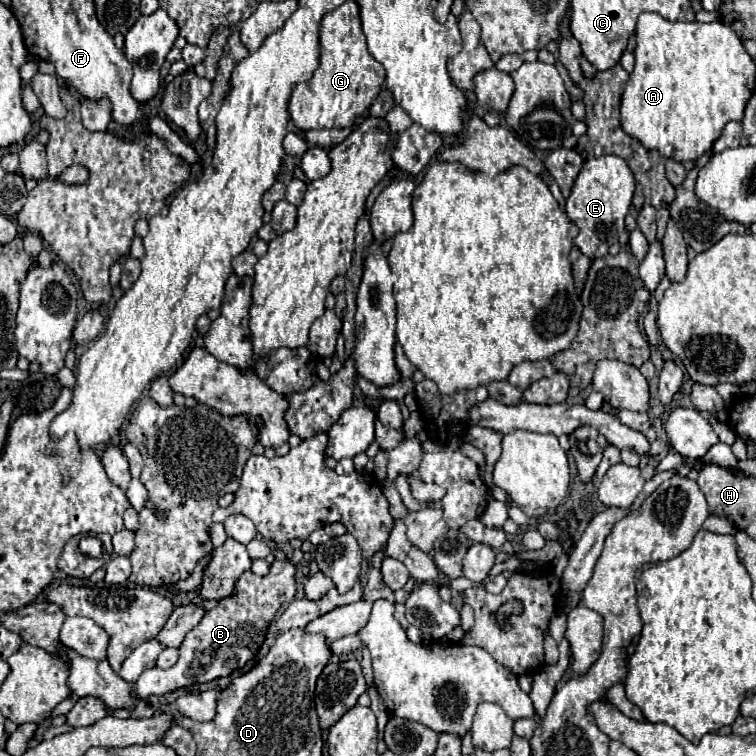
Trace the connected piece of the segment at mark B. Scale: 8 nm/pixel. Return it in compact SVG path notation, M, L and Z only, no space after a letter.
M276 560L270 566L268 576L256 576L252 570L244 572L240 580L236 582L236 592L232 596L220 600L206 616L200 620L200 624L190 630L182 642L180 658L172 668L150 668L146 670L138 682L134 684L134 694L138 698L146 698L150 694L162 696L168 692L174 692L182 686L190 686L194 682L210 682L214 678L222 678L232 674L234 670L242 668L260 648L260 644L266 638L270 622L276 618L278 610L294 600L296 584L294 584L296 566L288 560Z

